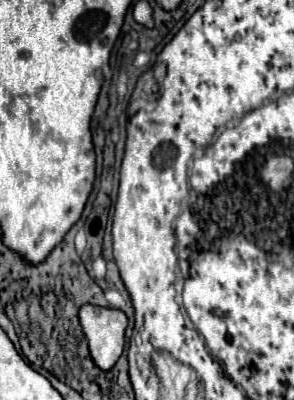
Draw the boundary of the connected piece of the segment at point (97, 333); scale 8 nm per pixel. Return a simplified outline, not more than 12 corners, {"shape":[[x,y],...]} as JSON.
{"shape":[[85,304],[91,358],[109,372],[123,354],[127,316]]}

